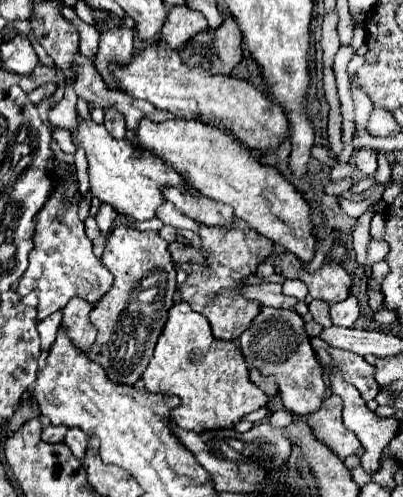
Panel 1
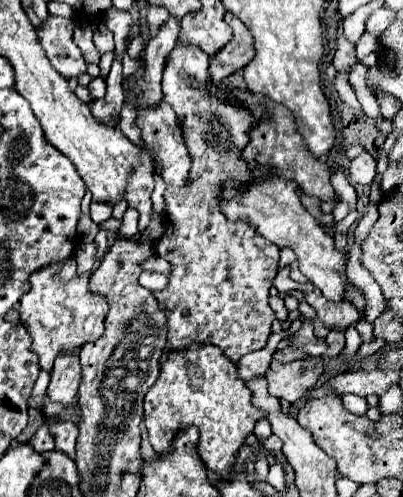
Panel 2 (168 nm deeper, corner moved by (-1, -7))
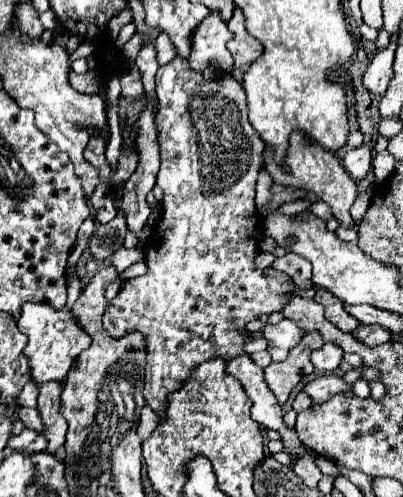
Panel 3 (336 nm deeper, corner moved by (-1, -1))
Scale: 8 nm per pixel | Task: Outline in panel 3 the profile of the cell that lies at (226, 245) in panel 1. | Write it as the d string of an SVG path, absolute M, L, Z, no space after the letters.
M183 58L161 66L155 76L157 82L157 126L161 148L161 170L157 186L163 190L161 222L147 240L147 272L139 278L127 280L119 294L109 302L103 326L111 338L123 338L129 332L141 332L147 340L147 368L143 398L145 404L163 420L167 410L167 396L177 392L191 376L191 370L215 356L233 358L243 352L243 342L249 340L245 324L257 320L261 314L283 310L295 286L289 276L271 268L255 270L255 256L259 254L261 218L255 208L255 180L263 164L265 144L247 120L247 98L243 86L231 76L215 82L205 82L195 74Z

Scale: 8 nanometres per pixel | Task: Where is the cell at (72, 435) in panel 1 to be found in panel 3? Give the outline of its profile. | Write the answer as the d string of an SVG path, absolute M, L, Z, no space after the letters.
M17 408L17 416L25 424L25 428L31 428L35 432L43 432L43 422L39 418L39 410L35 410L35 408Z

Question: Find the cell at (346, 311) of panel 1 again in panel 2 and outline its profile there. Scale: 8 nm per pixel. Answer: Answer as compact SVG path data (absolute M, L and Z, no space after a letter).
M331 330L329 334L327 334L327 344L329 344L329 352L325 354L325 356L337 356L337 354L341 354L341 350L343 350L343 346L345 346L345 330Z

